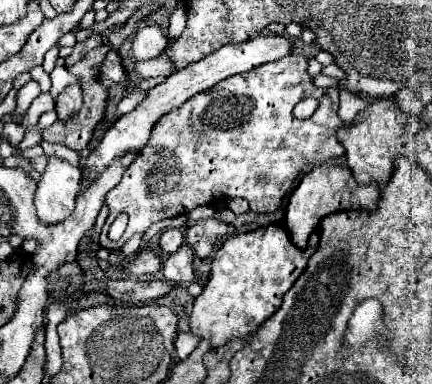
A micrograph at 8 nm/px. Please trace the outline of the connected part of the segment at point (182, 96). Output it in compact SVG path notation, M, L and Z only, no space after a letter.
M267 34L267 36L257 36L257 38L251 38L249 42L241 42L241 44L229 44L229 46L223 46L221 50L209 54L207 58L203 58L201 62L195 62L195 64L189 64L187 68L183 70L177 70L175 74L171 74L169 78L165 78L161 84L157 84L155 88L149 90L147 98L129 114L121 116L109 130L107 134L103 136L103 140L99 142L99 146L95 148L95 152L85 160L83 164L83 170L87 172L89 170L89 182L91 184L97 174L101 174L101 170L105 166L109 166L109 162L113 162L113 158L119 154L119 152L125 152L125 150L141 150L149 136L151 136L151 130L153 126L157 124L157 120L165 114L169 114L171 110L179 108L181 104L185 104L191 96L203 92L203 90L209 90L213 88L217 82L229 78L229 76L235 76L235 74L243 74L243 72L249 72L261 64L267 64L267 62L275 62L275 60L281 60L285 56L289 56L293 52L293 42L285 36L273 36L273 34Z

